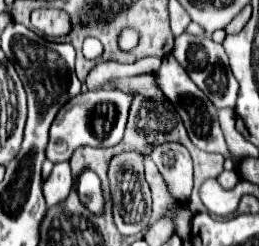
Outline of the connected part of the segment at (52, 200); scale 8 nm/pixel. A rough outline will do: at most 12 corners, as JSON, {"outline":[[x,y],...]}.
{"outline":[[69,161],[57,163],[43,183],[47,207],[73,189]]}

